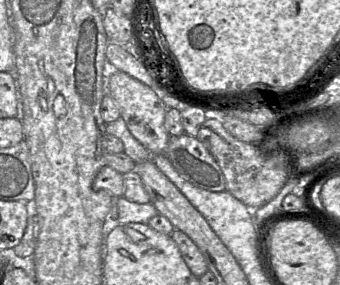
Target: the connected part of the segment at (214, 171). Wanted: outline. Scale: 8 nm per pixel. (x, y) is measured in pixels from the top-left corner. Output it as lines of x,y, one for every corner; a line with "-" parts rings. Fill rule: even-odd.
187,134
170,136
165,156
176,171
194,186
211,192
226,190
226,179
219,164
197,137

